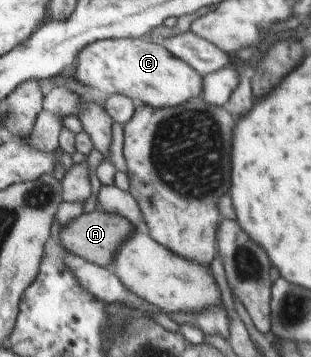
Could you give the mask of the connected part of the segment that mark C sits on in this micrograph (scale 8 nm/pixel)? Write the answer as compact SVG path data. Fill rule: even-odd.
M147 38L97 40L84 48L75 68L77 80L90 86L92 90L99 90L106 96L124 94L137 105L147 105L155 109L190 103L200 99L205 91L205 78L192 65L174 56L160 41Z

